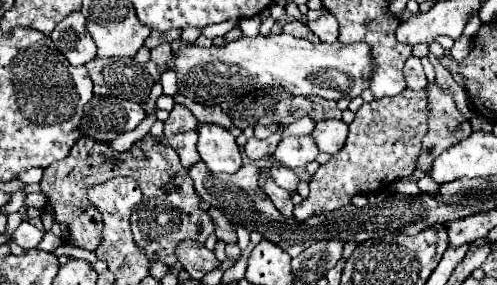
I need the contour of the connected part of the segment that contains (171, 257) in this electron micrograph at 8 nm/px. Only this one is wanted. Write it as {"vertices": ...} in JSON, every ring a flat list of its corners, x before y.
{"vertices":[[146,134,142,140,134,142,130,150,116,152,108,142,92,142,90,138,78,138,70,154,54,162,44,170,40,188,48,196,54,208,56,222,62,228,62,242,94,252,102,242,102,218,94,204,88,200,88,188,118,176,132,176,144,192,142,204,134,210,132,232,136,246,150,258,150,262,164,262,168,266,178,264,176,246,184,240,194,240,204,246,206,238,214,232,212,218,200,210,194,182,188,170,180,166,180,156,164,142]]}

